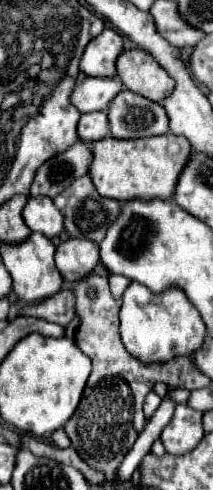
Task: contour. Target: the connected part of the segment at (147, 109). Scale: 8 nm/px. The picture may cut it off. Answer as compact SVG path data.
M122 89L108 107L110 137L142 139L168 133L168 117L160 103Z

